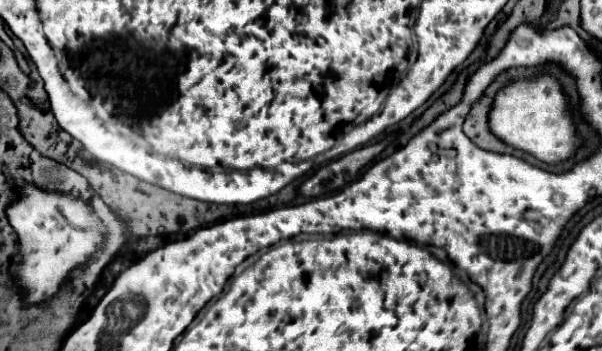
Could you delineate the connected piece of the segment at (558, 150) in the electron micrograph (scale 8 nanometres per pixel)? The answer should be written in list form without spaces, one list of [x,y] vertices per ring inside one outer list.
[[[544,75],[530,81],[518,81],[496,95],[494,107],[490,111],[490,131],[504,143],[522,149],[546,163],[560,163],[576,151],[580,145],[574,133],[572,113],[568,101],[560,91],[556,79]]]

